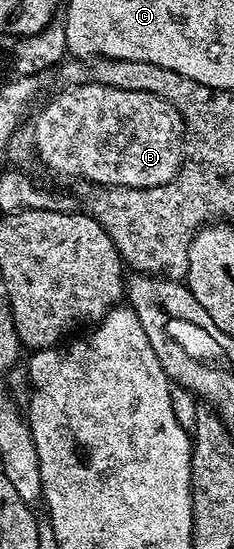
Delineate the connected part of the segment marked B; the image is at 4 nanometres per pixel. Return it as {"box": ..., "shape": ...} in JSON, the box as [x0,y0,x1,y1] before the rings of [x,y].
{"box":[33,82,185,189],"shape":[[[82,82],[76,86],[69,86],[64,89],[41,113],[37,116],[37,121],[33,124],[33,144],[37,147],[37,156],[54,172],[57,176],[70,176],[73,180],[90,180],[102,189],[111,188],[151,188],[163,186],[176,179],[177,172],[181,168],[181,161],[185,151],[185,123],[181,121],[181,114],[175,110],[173,104],[168,104],[163,98],[159,98],[150,92],[140,92],[131,90],[127,86],[116,88],[113,84],[88,84]]]}

